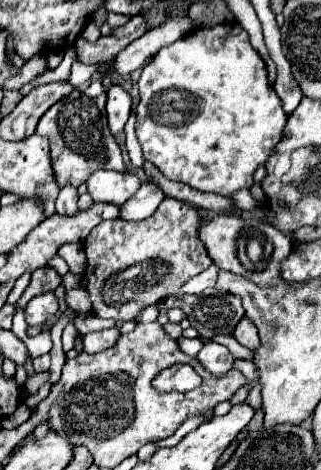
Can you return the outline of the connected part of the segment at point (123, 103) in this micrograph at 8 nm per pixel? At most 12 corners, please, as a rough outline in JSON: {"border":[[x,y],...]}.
{"border":[[110,86],[106,98],[112,136],[124,132],[132,110],[130,94]]}

